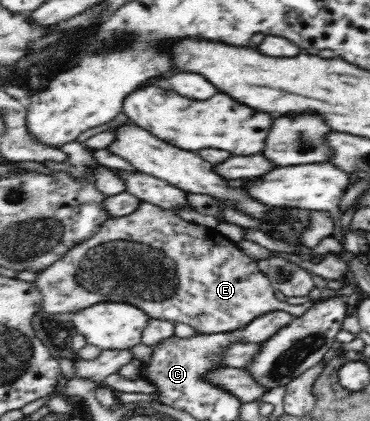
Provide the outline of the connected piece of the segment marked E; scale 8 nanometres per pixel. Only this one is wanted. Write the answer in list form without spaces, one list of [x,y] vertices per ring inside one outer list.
[[[139,201],[138,208],[120,218],[110,217],[100,230],[62,255],[52,266],[40,272],[35,285],[42,293],[43,310],[50,314],[77,313],[101,302],[126,302],[141,308],[152,319],[192,326],[204,334],[234,333],[252,320],[275,310],[302,316],[314,303],[290,305],[274,297],[269,279],[260,272],[254,259],[215,228],[187,222],[174,210]]]

